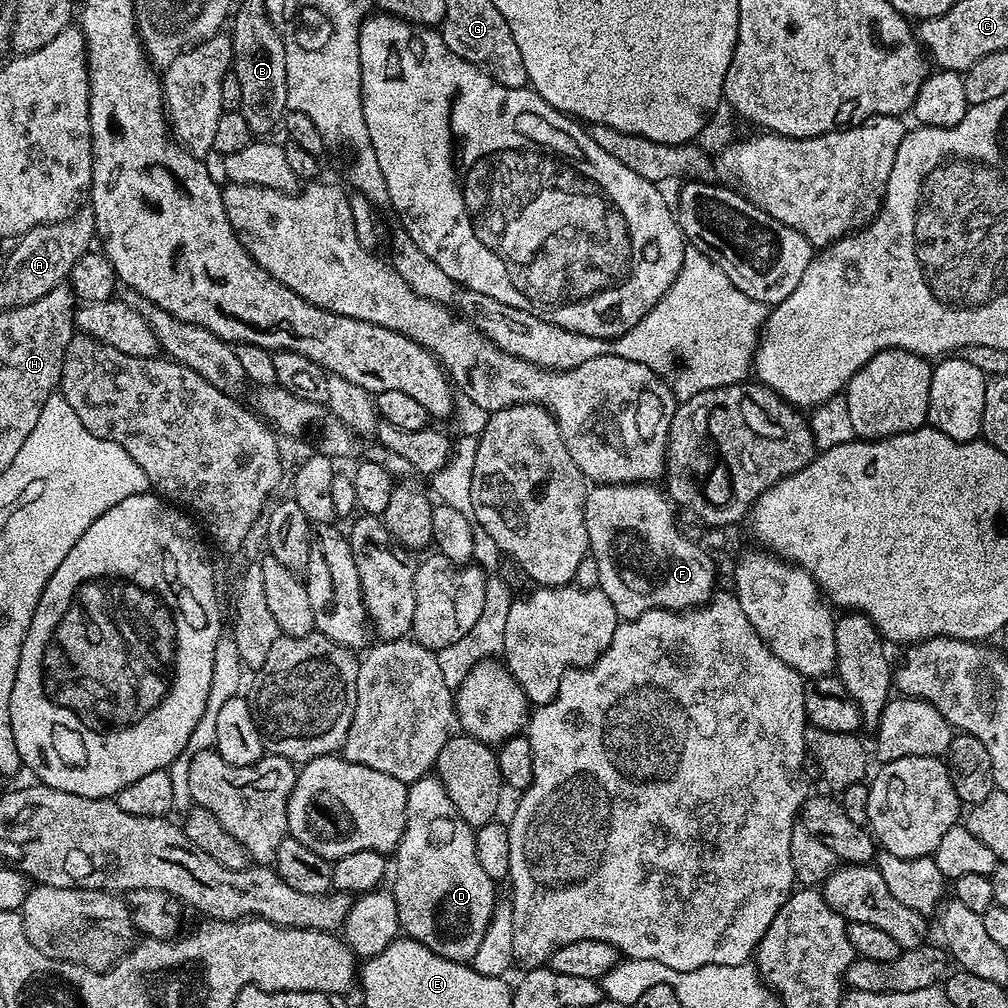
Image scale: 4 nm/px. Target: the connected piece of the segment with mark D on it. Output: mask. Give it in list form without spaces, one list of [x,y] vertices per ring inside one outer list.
[[[427,774],[408,784],[408,818],[400,845],[394,853],[394,876],[396,885],[390,888],[397,902],[397,916],[403,935],[417,940],[442,958],[471,962],[482,943],[483,935],[491,924],[498,903],[497,881],[486,874],[476,849],[476,833],[458,814],[454,802],[446,794],[440,777]]]

